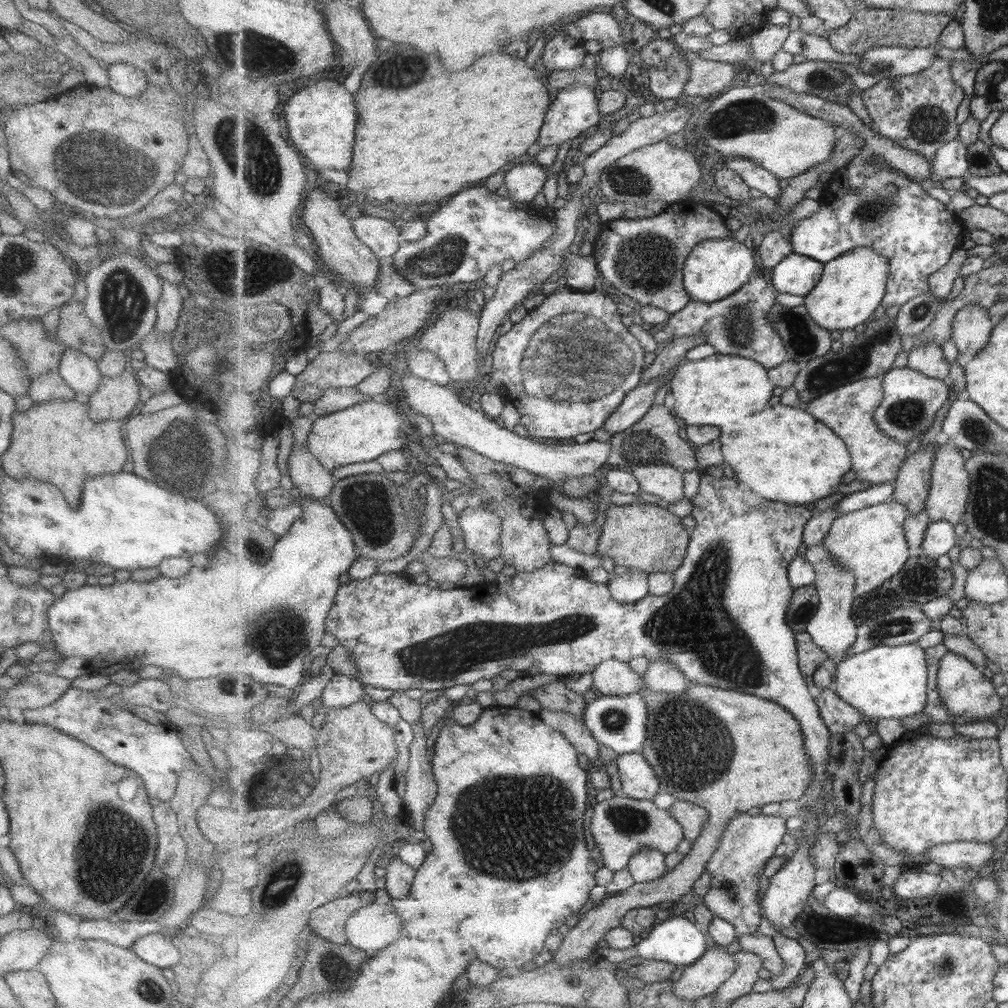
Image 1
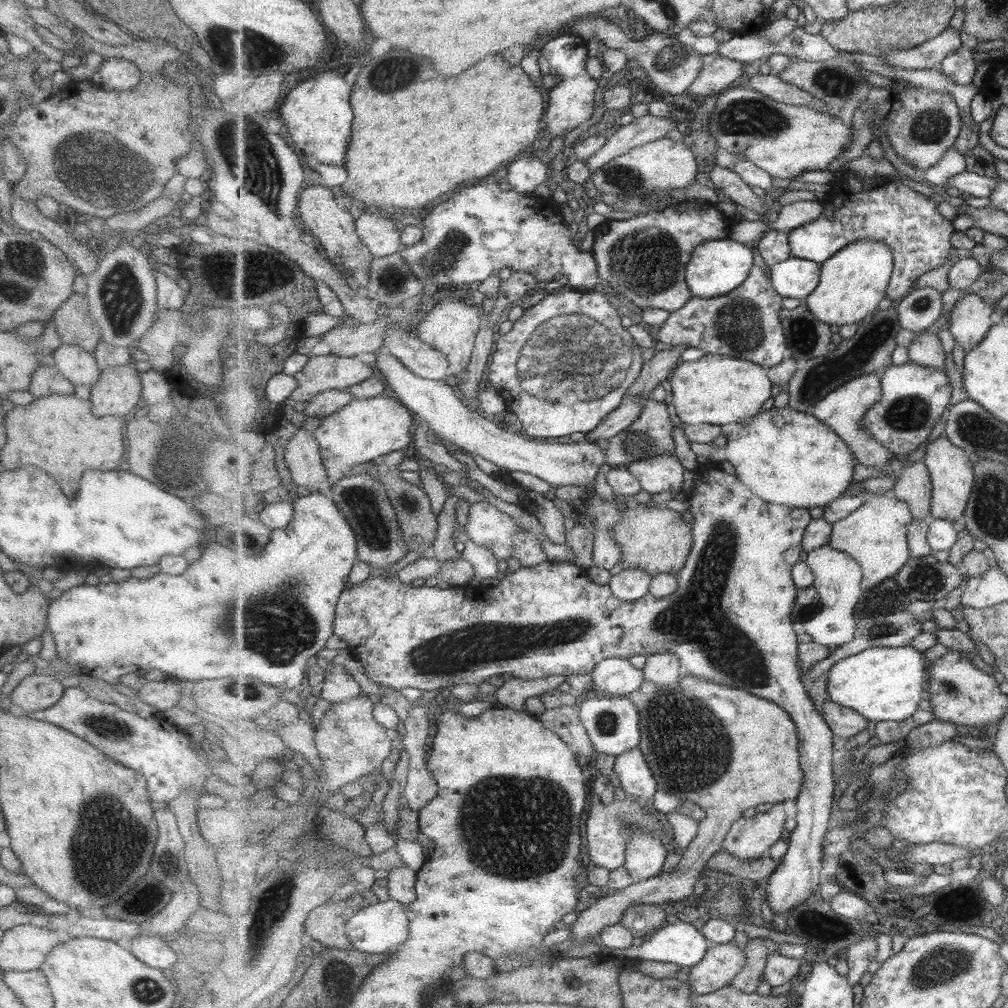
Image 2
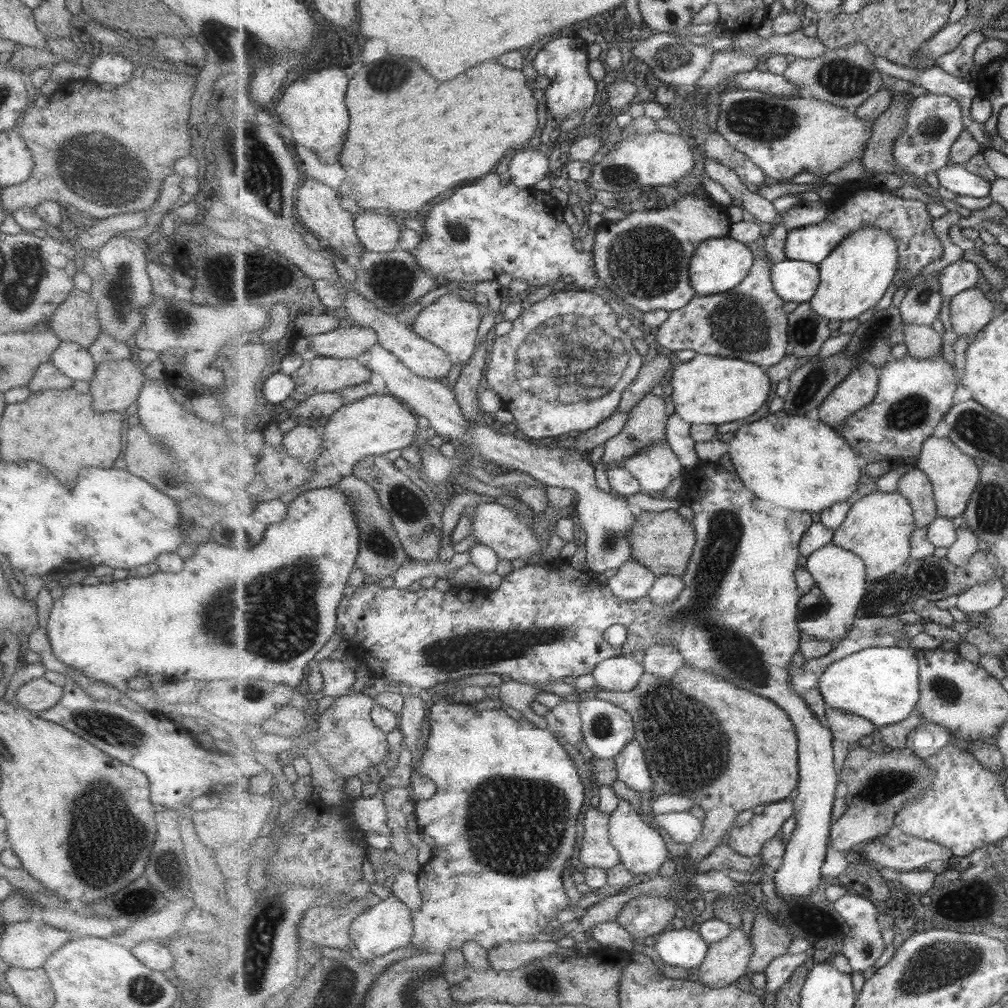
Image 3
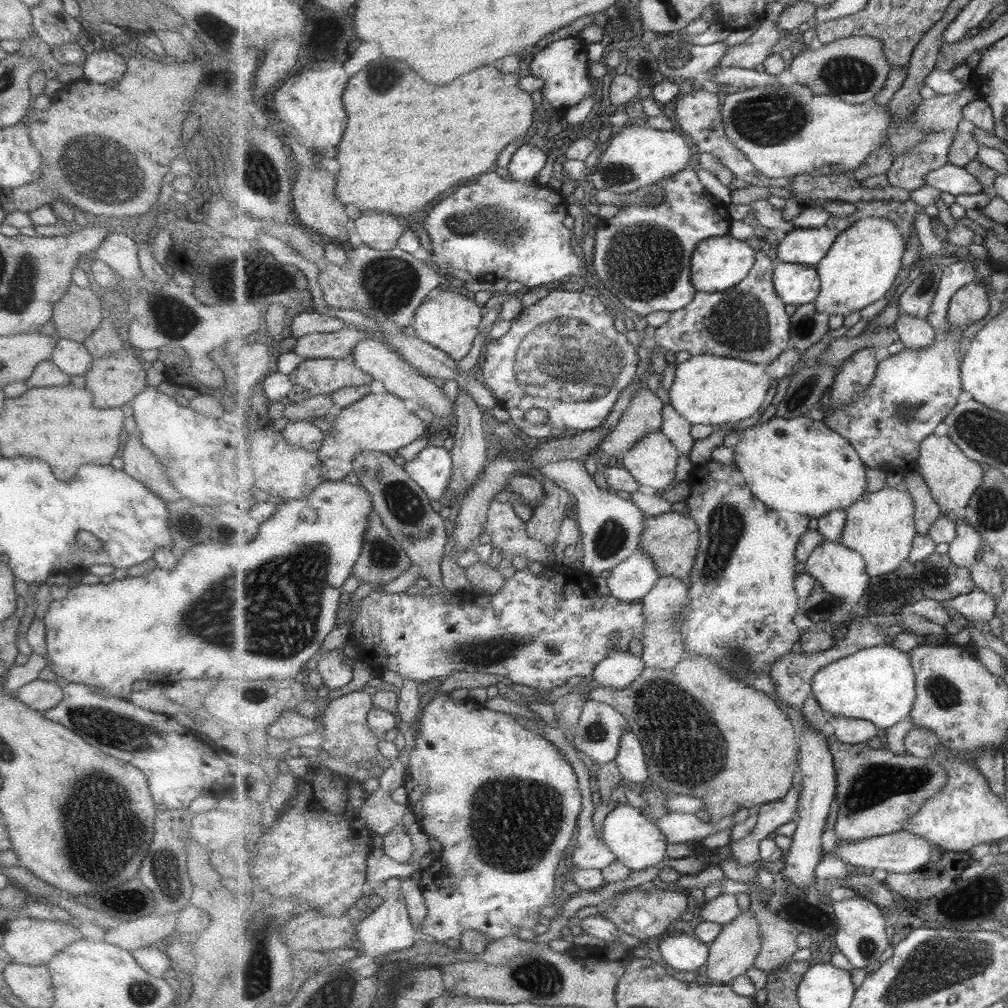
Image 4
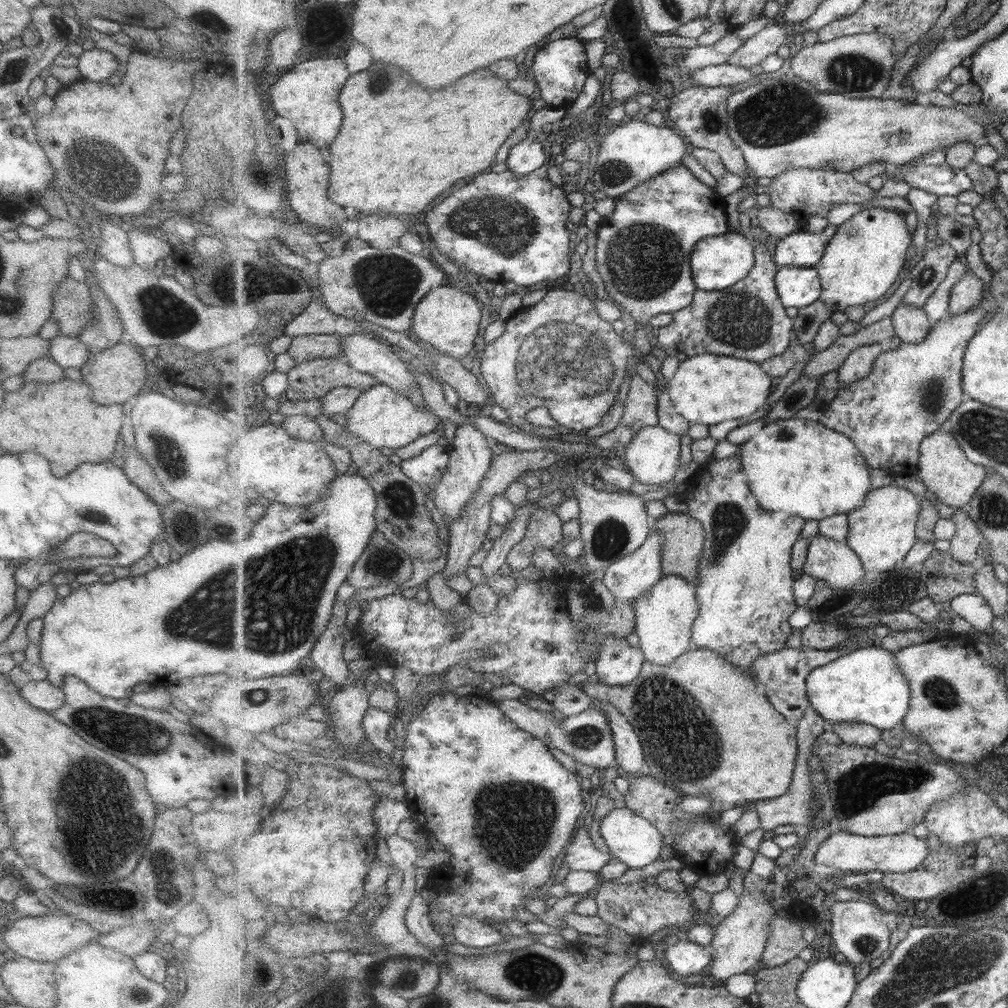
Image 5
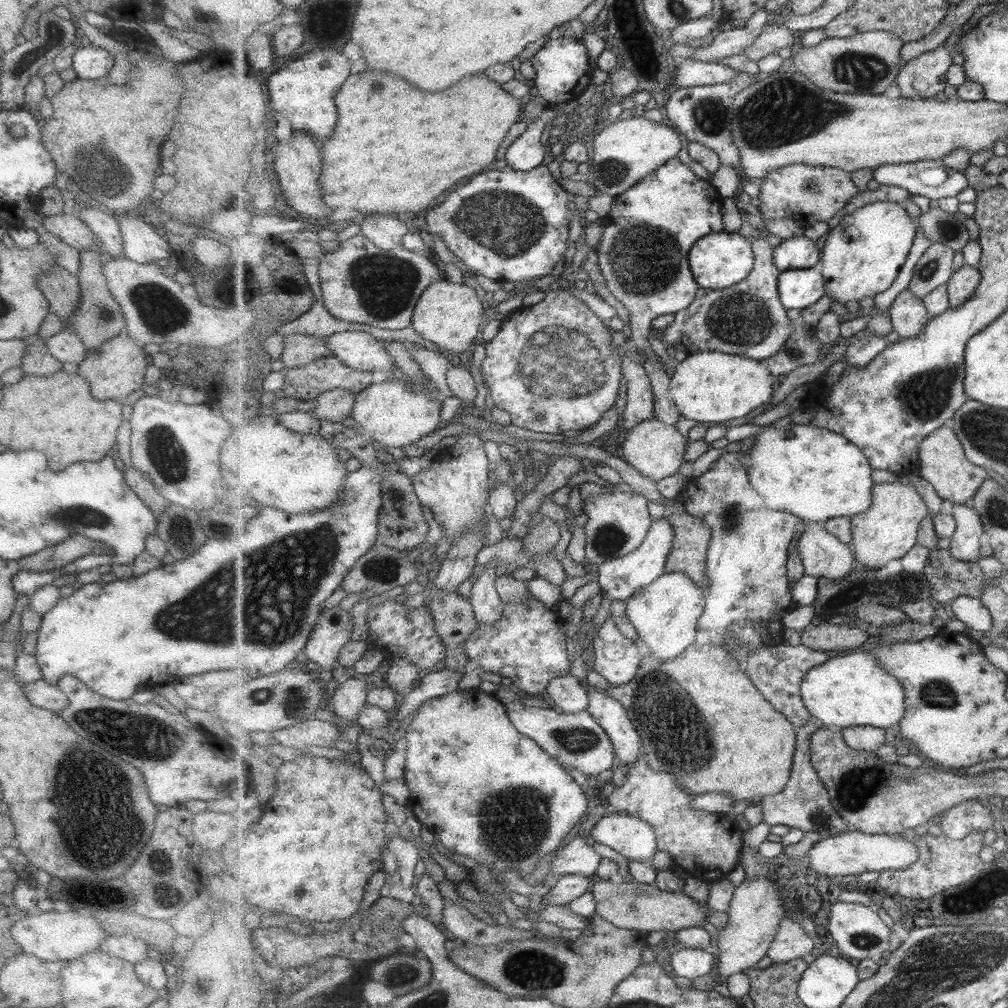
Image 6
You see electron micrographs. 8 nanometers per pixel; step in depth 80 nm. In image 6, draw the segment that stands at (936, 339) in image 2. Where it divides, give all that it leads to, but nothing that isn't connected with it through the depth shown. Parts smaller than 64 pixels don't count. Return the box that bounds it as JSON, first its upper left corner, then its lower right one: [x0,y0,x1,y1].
[889,289,933,338]

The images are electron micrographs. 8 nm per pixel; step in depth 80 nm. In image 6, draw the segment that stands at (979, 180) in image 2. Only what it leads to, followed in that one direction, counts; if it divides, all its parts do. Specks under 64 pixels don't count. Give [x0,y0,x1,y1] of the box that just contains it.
[874,159,969,200]

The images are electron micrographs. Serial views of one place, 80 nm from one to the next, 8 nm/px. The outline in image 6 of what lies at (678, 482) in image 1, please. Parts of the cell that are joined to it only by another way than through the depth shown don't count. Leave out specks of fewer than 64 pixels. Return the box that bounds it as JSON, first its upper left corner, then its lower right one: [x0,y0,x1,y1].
[622,417,689,481]

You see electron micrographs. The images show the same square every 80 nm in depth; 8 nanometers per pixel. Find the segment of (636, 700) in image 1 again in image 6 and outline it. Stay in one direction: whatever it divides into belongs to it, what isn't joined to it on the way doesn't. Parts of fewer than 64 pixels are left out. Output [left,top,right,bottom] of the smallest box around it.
[506,699,616,775]

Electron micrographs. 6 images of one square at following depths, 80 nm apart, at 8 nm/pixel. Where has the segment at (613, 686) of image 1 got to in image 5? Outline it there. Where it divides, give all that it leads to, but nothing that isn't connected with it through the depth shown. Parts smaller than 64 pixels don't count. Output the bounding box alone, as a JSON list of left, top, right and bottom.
[595,634,645,686]

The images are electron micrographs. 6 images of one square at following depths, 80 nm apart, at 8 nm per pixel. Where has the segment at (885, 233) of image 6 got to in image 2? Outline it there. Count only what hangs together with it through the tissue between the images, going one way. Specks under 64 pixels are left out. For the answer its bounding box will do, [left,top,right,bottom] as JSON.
[805,239,894,326]

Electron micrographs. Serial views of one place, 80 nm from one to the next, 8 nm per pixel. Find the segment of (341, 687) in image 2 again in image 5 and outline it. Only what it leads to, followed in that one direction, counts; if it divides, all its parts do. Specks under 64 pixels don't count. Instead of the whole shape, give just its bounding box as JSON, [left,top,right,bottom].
[309,601,350,686]

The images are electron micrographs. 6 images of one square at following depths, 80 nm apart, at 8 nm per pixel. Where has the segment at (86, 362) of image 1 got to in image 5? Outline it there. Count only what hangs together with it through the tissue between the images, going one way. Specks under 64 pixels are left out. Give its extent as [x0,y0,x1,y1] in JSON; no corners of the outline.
[48,335,89,368]

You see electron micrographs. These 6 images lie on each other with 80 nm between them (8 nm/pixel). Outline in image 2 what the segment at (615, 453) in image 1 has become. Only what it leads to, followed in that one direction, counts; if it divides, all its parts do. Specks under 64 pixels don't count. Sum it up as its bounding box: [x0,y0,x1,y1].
[605,398,675,466]

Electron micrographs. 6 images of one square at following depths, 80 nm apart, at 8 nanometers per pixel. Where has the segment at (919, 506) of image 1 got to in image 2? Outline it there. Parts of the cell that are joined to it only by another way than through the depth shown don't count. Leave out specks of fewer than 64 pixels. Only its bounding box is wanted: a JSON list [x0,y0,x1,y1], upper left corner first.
[891,461,933,520]

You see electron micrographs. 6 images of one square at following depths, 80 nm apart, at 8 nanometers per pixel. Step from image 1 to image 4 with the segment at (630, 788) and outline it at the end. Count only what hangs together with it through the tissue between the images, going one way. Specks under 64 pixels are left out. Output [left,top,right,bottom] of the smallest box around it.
[615,728,650,787]

